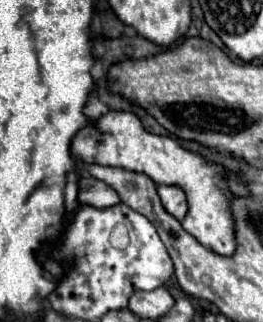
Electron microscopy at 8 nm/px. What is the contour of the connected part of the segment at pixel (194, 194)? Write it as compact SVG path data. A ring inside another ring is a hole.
M109 111L97 121L85 125L71 143L71 155L75 161L121 167L149 175L157 185L177 185L187 193L189 213L183 219L185 231L189 231L199 243L221 255L235 251L233 243L233 217L227 197L227 175L221 167L203 161L199 155L185 151L169 137L151 135L143 129L141 121L133 113Z

